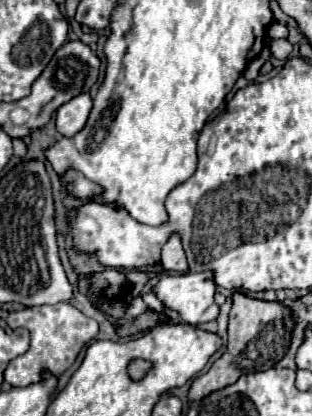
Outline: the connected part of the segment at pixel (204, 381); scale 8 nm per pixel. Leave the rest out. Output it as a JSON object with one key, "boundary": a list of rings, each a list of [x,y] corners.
{"boundary":[[[241,292],[233,294],[233,306],[229,314],[229,338],[227,338],[227,352],[213,362],[207,374],[193,380],[189,388],[189,400],[201,400],[215,390],[221,390],[233,384],[245,372],[261,372],[269,370],[283,358],[289,348],[289,338],[293,330],[293,316],[291,310],[279,302],[263,302],[249,298]]]}

